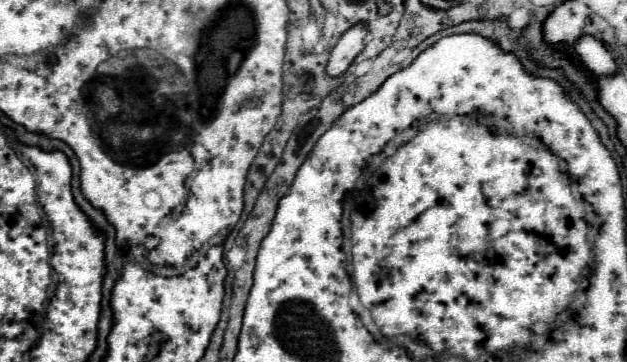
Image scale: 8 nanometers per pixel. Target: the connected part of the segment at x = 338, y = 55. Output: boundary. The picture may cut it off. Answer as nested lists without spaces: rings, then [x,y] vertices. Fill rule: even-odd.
[[[355,23],[341,35],[341,39],[333,47],[329,63],[327,63],[327,73],[331,73],[331,77],[339,77],[347,71],[347,67],[353,63],[353,59],[363,51],[365,37],[367,37],[365,23]]]

